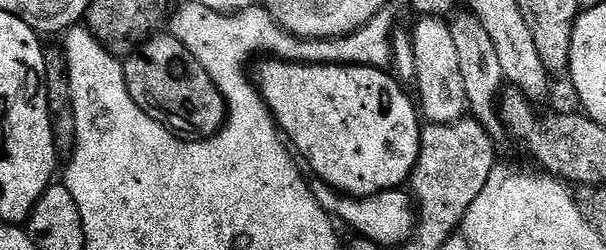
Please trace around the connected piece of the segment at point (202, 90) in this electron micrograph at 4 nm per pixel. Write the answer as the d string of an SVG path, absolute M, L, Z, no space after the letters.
M159 32L139 46L121 67L128 92L134 103L149 118L162 123L167 130L173 130L179 136L189 136L194 140L212 138L226 125L226 100L216 88L214 75L198 62L198 55L186 45L181 37L173 38L167 32Z

